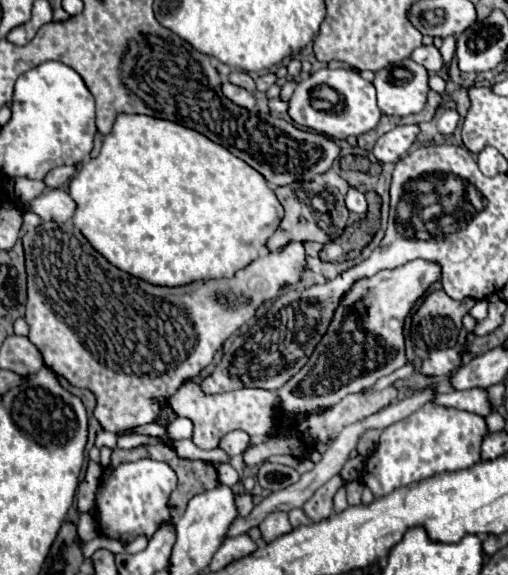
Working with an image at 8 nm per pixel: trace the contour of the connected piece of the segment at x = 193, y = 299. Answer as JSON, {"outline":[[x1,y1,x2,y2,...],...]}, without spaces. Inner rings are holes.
{"outline":[[70,220,64,224,40,224,22,236,22,244,26,250,28,272,28,338,38,346,52,372,64,376,78,388,88,388,96,396,94,416,102,430,112,434,124,434,136,426,154,422,168,398,212,362,216,350,222,348,228,336,248,322,260,304,276,298,282,288,294,286,306,268,304,242,290,242,276,252,256,258,248,268,236,272,234,278,166,288,152,286,112,266,90,246]]}

